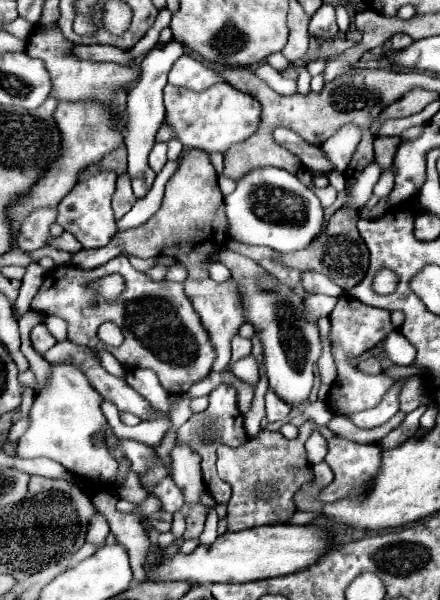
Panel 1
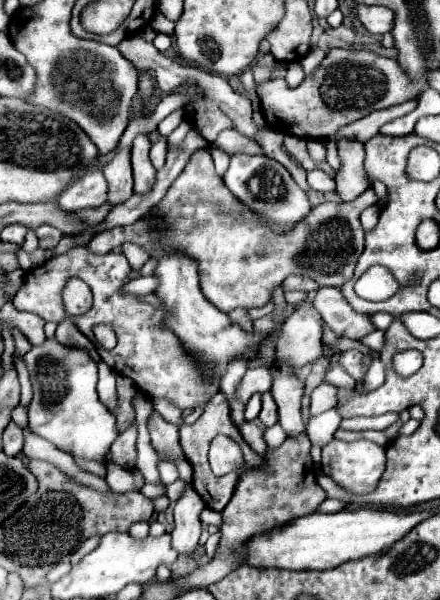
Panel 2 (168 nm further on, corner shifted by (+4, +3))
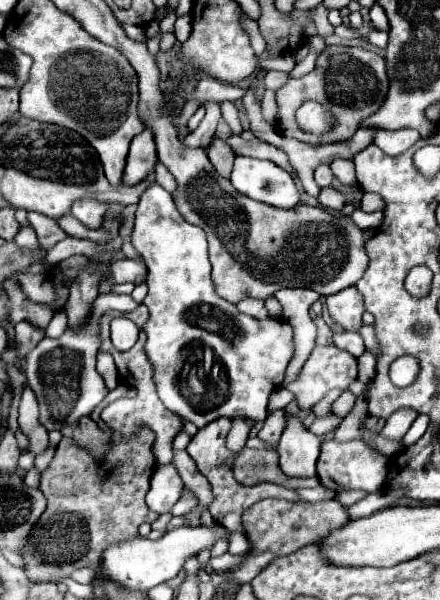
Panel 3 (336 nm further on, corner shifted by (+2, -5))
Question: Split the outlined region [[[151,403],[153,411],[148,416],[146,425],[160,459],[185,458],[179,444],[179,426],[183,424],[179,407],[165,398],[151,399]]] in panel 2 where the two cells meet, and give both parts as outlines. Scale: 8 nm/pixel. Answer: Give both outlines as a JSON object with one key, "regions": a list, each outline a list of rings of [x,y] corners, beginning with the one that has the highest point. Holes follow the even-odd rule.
{"regions":[[[[165,398],[151,399],[153,410],[160,413],[161,417],[167,421],[167,423],[181,426],[183,424],[183,418],[180,417],[180,410],[172,401]]],[[[153,410],[146,422],[150,440],[161,460],[170,457],[185,458],[179,444],[179,426],[167,423],[160,413]]]]}

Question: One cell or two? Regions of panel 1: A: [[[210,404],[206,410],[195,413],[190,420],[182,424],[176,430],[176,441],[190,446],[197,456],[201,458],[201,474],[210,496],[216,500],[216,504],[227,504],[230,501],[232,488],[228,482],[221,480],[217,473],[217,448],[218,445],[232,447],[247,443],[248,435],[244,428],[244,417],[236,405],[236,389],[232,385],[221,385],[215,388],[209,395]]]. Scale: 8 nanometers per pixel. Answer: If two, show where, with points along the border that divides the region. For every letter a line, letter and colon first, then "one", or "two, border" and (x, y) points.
A: one

